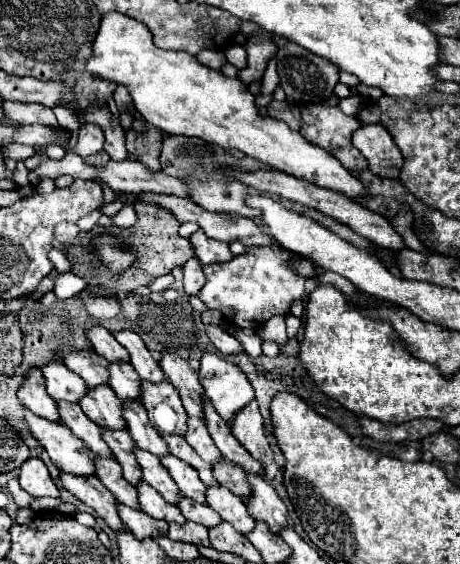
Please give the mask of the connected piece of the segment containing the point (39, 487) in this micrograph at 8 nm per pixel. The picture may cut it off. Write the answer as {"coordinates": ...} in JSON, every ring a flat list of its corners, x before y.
{"coordinates":[[31,457,21,465,19,483,33,497,59,497,59,489,55,487,45,463,37,457]]}

